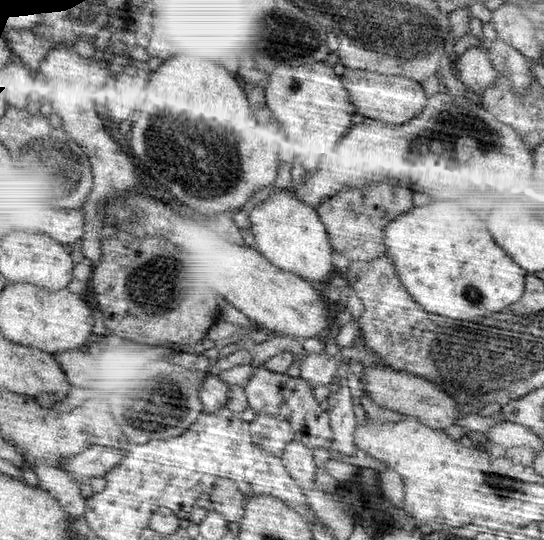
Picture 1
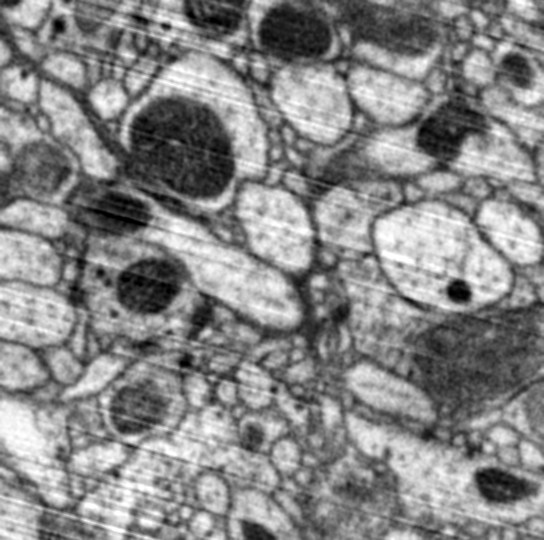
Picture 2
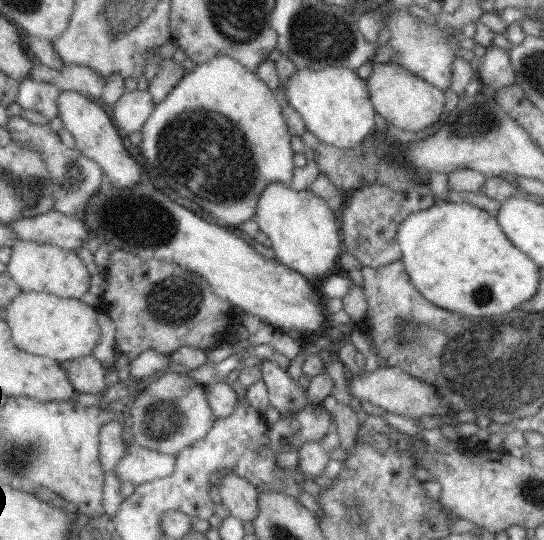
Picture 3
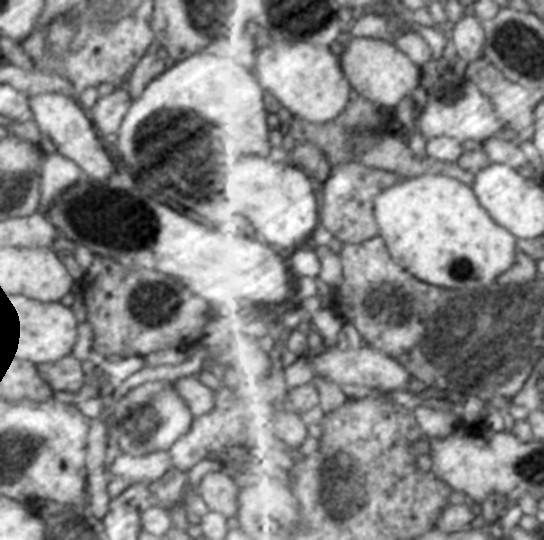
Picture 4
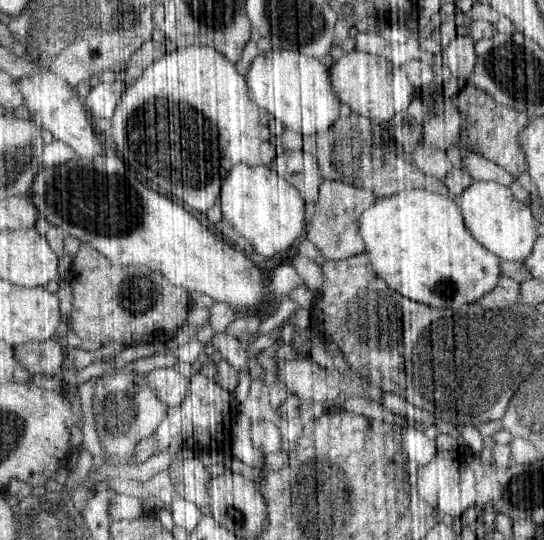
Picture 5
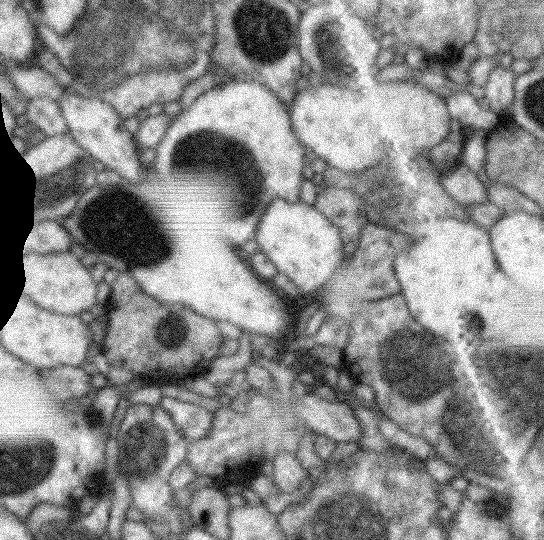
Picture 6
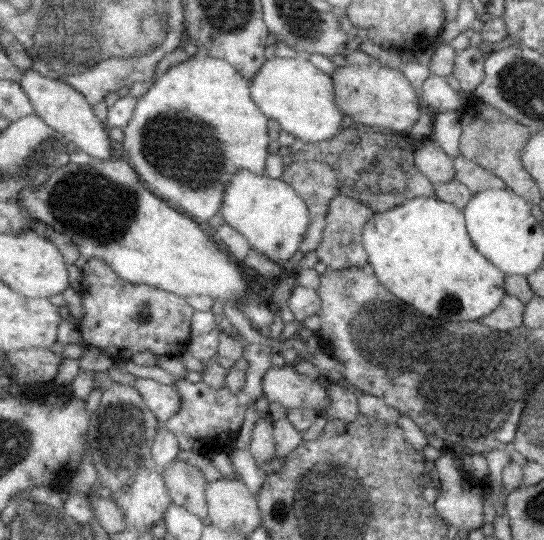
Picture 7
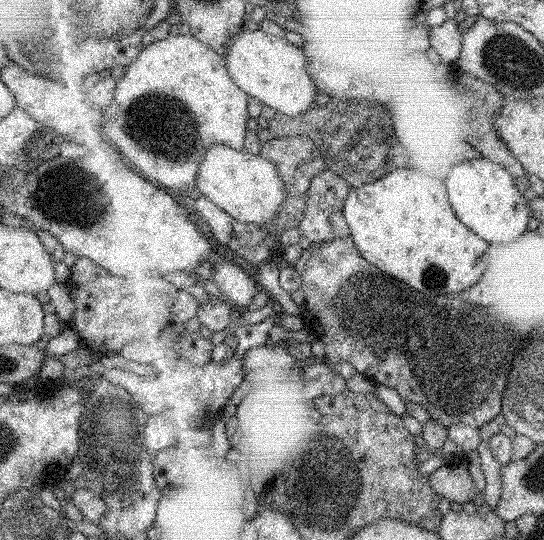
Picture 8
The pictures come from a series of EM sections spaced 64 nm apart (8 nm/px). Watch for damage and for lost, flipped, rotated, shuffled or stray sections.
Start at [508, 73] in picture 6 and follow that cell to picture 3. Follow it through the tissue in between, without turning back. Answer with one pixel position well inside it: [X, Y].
[494, 69]

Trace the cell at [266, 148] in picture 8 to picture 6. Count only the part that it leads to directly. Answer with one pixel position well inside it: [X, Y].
[345, 210]

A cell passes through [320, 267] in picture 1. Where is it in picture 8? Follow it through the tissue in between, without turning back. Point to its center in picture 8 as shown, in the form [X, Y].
[246, 185]

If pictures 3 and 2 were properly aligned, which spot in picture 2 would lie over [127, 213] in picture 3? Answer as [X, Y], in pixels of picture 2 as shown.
[99, 201]

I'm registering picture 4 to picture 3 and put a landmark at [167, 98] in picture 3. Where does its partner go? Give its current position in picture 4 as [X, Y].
[145, 98]

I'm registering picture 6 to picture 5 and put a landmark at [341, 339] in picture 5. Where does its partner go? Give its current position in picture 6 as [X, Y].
[376, 383]

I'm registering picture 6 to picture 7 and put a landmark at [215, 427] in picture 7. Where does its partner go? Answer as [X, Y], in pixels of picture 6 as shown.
[237, 449]

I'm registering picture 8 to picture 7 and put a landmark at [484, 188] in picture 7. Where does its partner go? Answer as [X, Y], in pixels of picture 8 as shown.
[468, 161]

